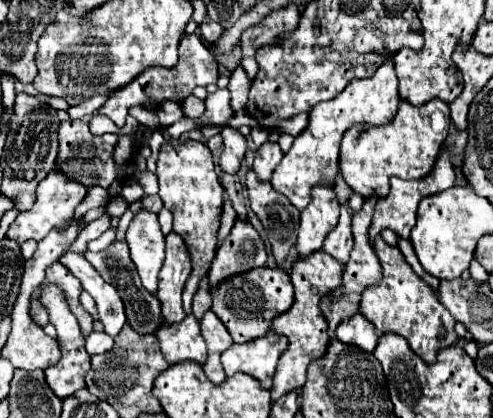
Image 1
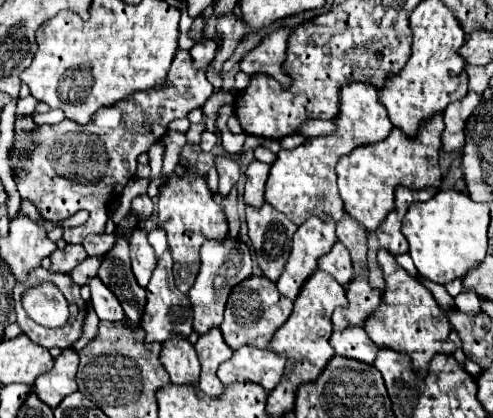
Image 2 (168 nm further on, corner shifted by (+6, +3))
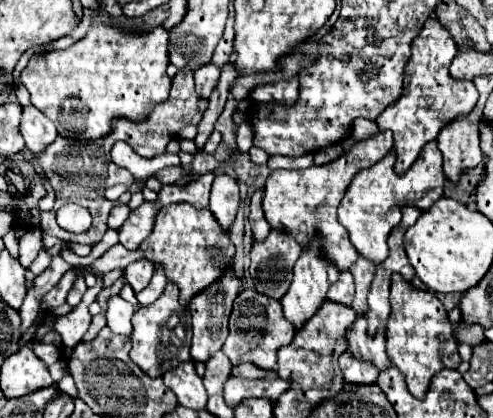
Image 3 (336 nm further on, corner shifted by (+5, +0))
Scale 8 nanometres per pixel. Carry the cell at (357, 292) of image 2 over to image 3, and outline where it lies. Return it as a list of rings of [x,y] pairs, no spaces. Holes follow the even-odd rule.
[[[358,315],[354,325],[348,329],[348,345],[350,345],[350,353],[358,359],[364,361],[372,361],[378,369],[386,369],[390,367],[390,359],[386,355],[384,349],[384,331],[378,331],[376,335],[368,333],[368,317],[366,315]]]

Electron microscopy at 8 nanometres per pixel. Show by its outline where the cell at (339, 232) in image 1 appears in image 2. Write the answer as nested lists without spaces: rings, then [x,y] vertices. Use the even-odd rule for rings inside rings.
[[[337,242],[337,246],[333,246],[333,250],[325,254],[325,258],[321,258],[321,270],[333,276],[343,288],[349,286],[353,278],[353,264],[347,248],[341,242]]]

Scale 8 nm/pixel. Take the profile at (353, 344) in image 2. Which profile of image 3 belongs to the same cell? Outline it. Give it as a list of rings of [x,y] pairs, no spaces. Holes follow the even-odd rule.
[[[350,351],[342,353],[342,357],[338,357],[338,363],[344,373],[344,381],[348,381],[348,383],[370,385],[370,383],[376,383],[376,379],[378,379],[378,369],[374,369],[374,365],[370,365],[370,361],[354,359]]]

